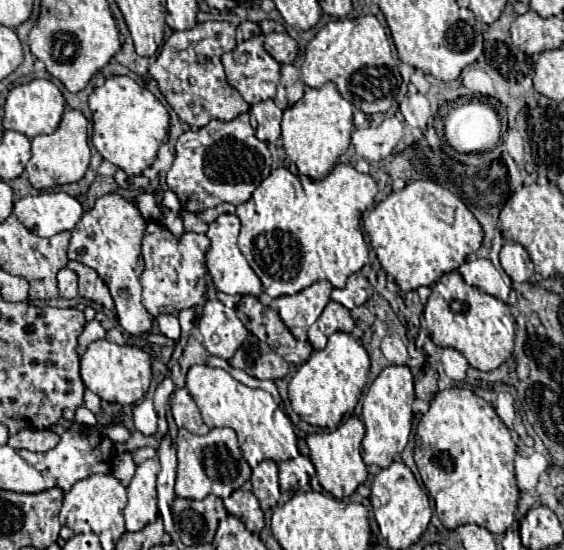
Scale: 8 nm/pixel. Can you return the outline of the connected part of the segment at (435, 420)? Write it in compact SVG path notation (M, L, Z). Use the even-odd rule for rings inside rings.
M447 388L437 392L429 410L417 424L415 464L419 468L424 487L435 500L435 510L441 524L449 530L461 524L477 524L493 534L503 534L513 524L519 502L519 488L513 468L515 454L517 444L509 428L497 416L495 408L469 388Z

